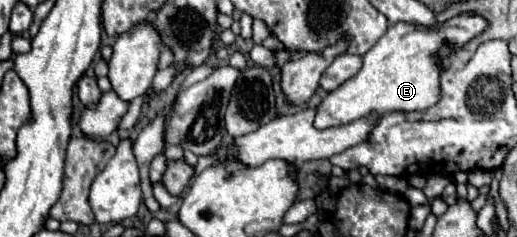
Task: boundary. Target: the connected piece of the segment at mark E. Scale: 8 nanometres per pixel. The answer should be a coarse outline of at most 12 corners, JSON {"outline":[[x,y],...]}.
{"outline":[[392,24],[358,74],[322,98],[314,126],[422,112],[440,98],[438,50],[486,26]]}

